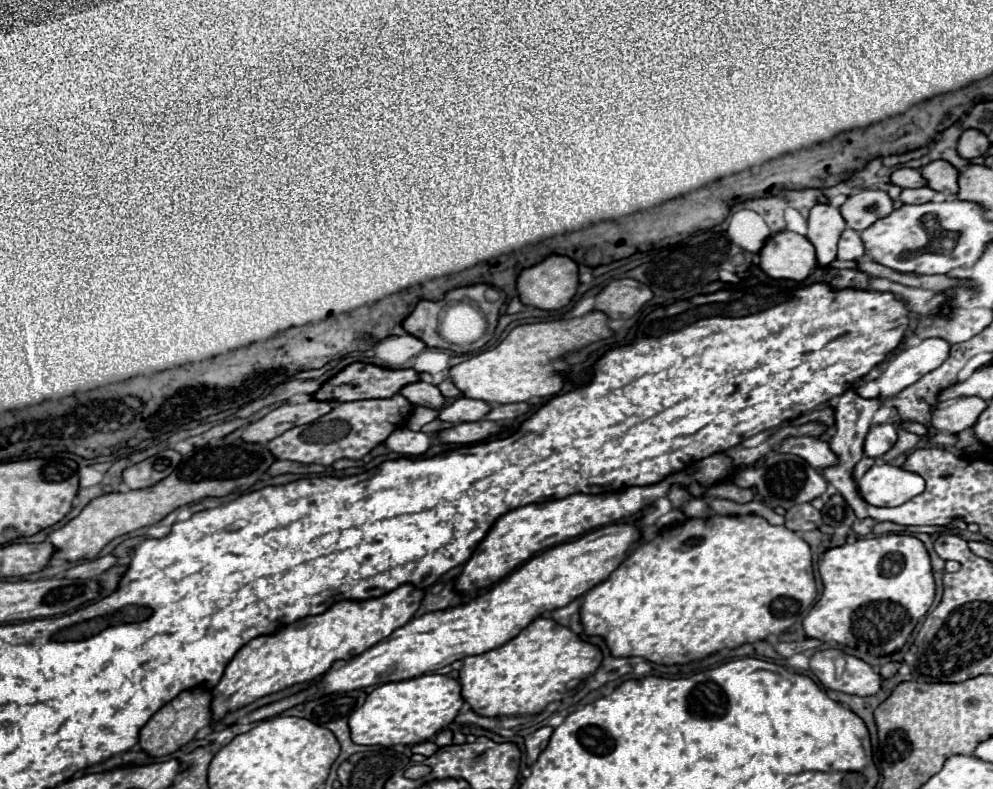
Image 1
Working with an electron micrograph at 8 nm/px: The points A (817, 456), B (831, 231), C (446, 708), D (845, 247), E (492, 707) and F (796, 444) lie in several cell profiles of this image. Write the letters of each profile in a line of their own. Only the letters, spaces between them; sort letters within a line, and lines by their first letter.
A F
B
C
D
E

